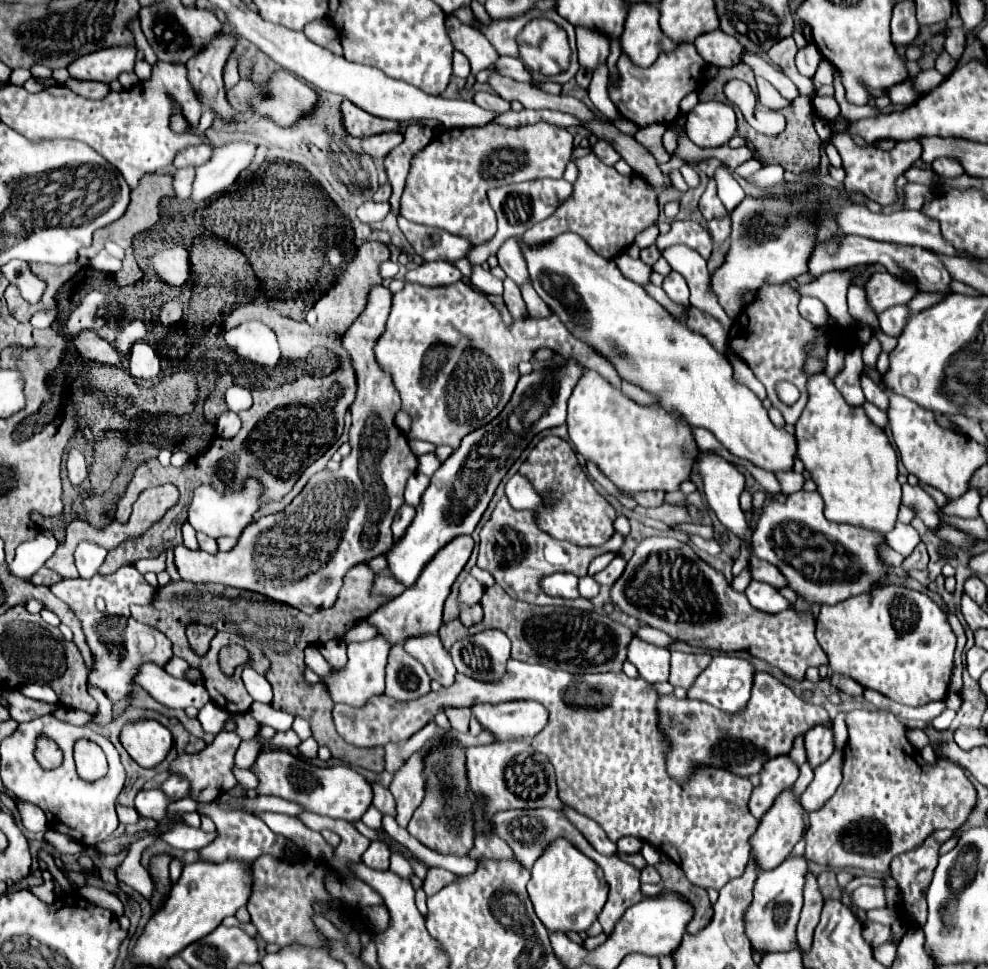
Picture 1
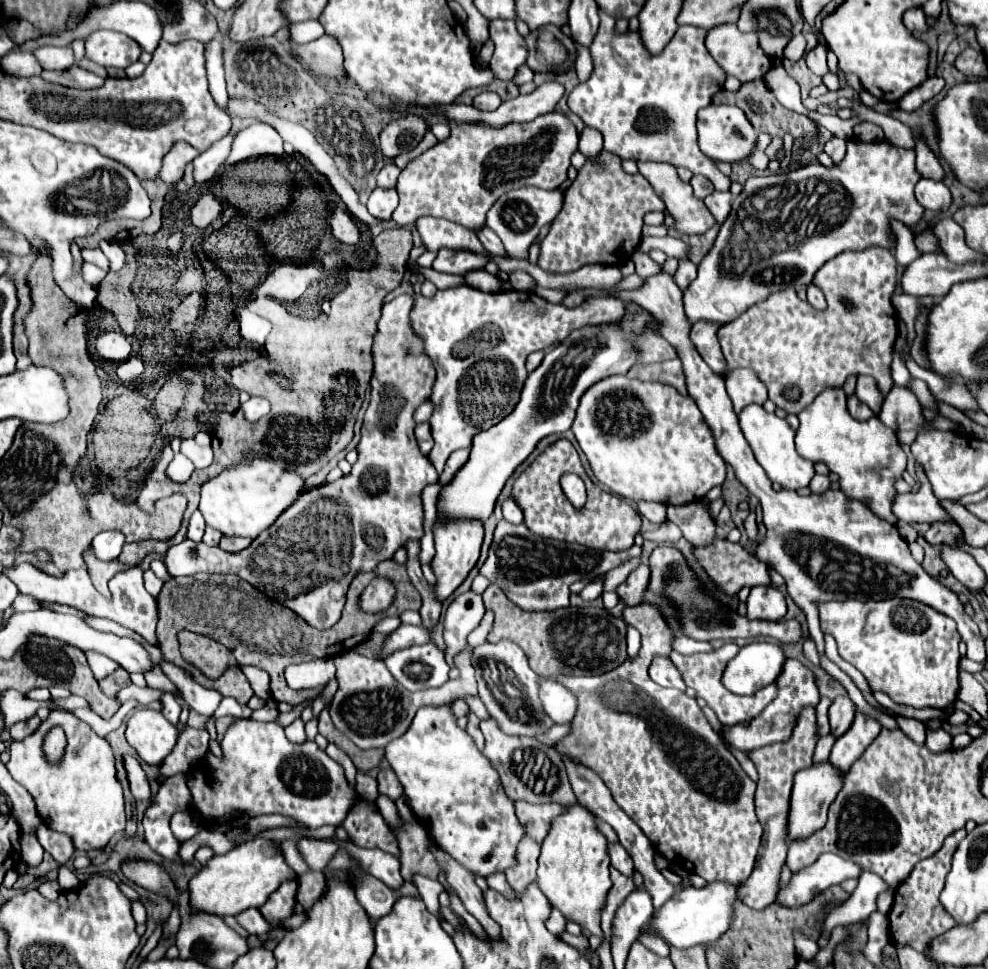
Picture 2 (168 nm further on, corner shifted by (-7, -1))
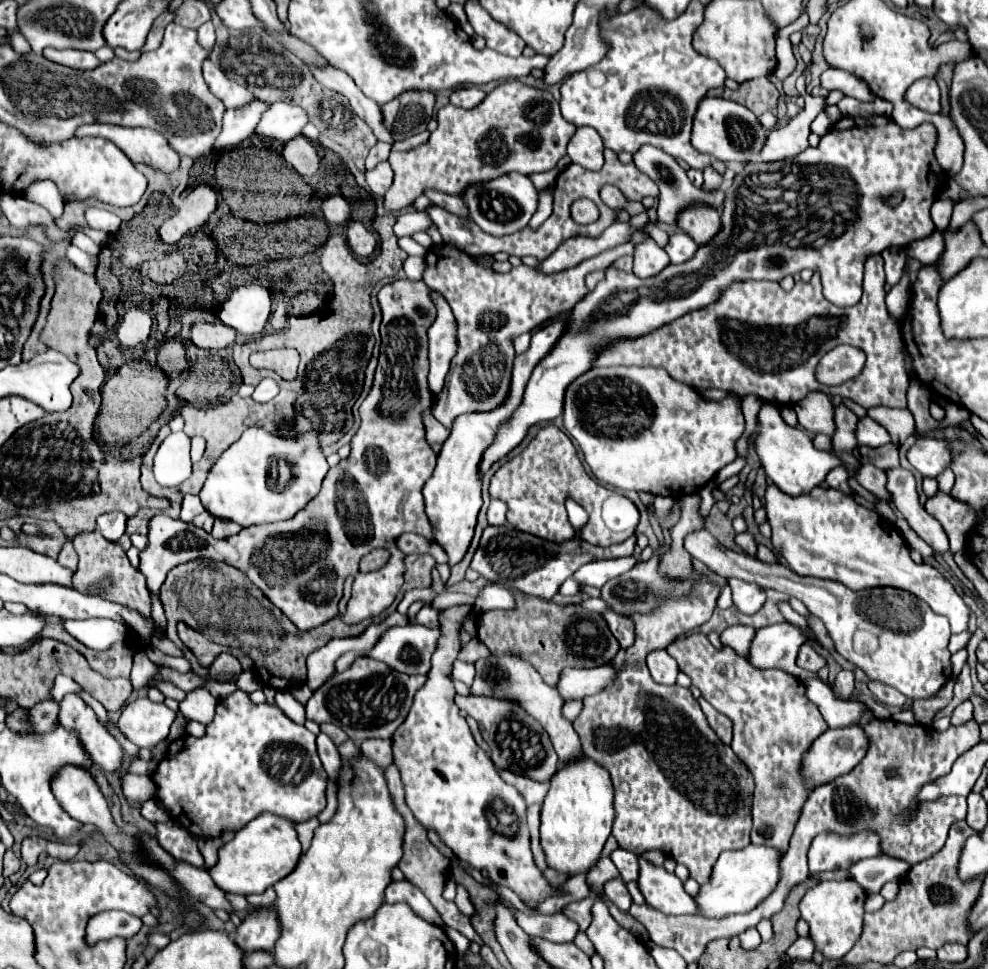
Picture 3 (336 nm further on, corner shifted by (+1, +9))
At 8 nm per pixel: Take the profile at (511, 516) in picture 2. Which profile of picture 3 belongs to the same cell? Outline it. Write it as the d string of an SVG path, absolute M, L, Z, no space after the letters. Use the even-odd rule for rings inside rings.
M492 499L490 507L488 507L488 523L490 525L504 525L506 523L506 503L500 499Z

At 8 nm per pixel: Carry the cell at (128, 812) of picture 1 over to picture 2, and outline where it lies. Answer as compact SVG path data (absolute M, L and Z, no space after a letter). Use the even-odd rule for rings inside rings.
M186 775L166 778L142 821L148 845L164 859L176 863L184 863L184 861L178 857L180 841L172 835L168 821L172 813L184 811L188 807L188 799L190 799L190 791L186 785Z

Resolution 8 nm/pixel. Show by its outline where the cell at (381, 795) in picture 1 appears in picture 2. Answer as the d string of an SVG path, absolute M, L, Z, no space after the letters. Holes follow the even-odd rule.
M380 769L380 773L378 773L378 791L380 793L384 793L384 795L388 795L390 799L398 799L400 795L402 795L402 785L400 785L400 781L396 781L396 773L392 773L392 769Z

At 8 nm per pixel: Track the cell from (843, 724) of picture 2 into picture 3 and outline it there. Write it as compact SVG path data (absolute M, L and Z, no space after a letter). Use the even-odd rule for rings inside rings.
M840 671L832 683L832 691L838 699L848 701L854 691L854 675L850 671Z

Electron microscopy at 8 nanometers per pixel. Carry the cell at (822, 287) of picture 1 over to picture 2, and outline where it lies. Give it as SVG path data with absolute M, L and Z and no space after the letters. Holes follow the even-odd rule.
M894 223L892 225L898 231L898 249L896 249L896 261L900 267L908 267L912 261L916 261L922 253L916 249L914 239L912 239L912 231L902 225L902 223Z

